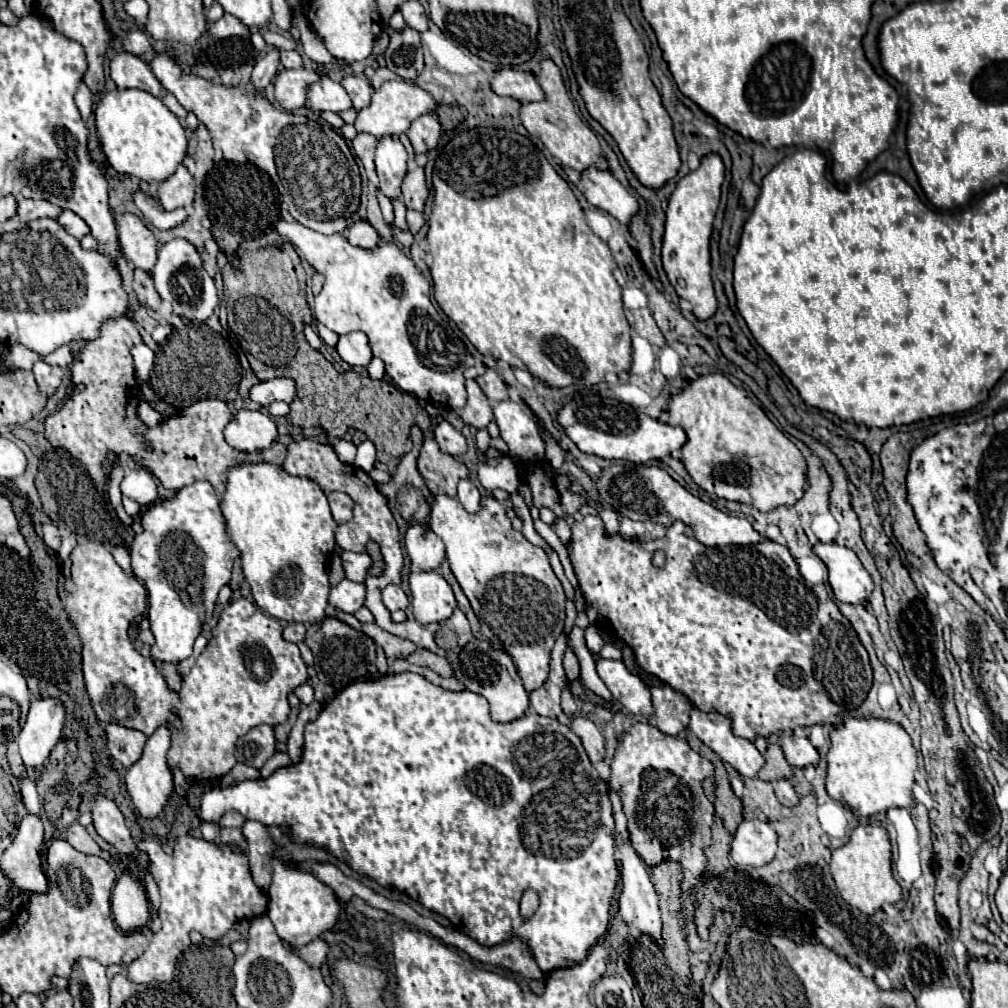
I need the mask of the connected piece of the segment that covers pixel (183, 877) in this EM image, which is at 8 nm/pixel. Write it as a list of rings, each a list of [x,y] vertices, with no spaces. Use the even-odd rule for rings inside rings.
[[[221,829],[221,845],[207,843],[195,837],[183,837],[177,841],[173,855],[163,853],[157,841],[143,839],[139,849],[149,855],[147,871],[153,875],[161,895],[161,933],[155,933],[145,955],[129,963],[127,979],[131,983],[171,983],[177,957],[189,947],[189,933],[195,929],[209,939],[221,939],[237,921],[245,917],[257,917],[267,911],[267,897],[257,889],[251,879],[245,841],[239,829]],[[239,847],[241,853],[235,851]],[[169,881],[169,883],[163,883]]]

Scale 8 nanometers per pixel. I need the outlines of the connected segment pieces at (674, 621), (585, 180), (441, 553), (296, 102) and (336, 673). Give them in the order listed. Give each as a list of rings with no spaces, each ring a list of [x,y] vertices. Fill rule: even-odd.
[[[585,515],[583,521],[575,521],[571,527],[571,541],[567,543],[571,563],[575,569],[575,575],[579,579],[579,587],[583,589],[585,597],[585,613],[587,619],[605,633],[613,633],[619,639],[623,639],[635,653],[637,665],[671,685],[673,689],[681,691],[687,695],[697,709],[703,711],[717,711],[725,713],[733,719],[733,733],[739,737],[745,737],[753,741],[757,735],[771,735],[777,731],[789,731],[797,725],[815,725],[815,723],[837,723],[837,713],[847,713],[855,709],[857,705],[863,703],[867,697],[867,691],[873,683],[871,675],[871,665],[869,665],[869,655],[865,647],[859,643],[857,633],[853,631],[851,623],[841,615],[837,605],[829,599],[827,589],[823,583],[815,587],[807,587],[803,577],[797,571],[795,559],[791,557],[789,549],[785,545],[779,545],[775,541],[761,541],[753,545],[753,555],[751,555],[751,545],[737,545],[737,547],[705,547],[693,539],[691,529],[683,525],[681,521],[675,521],[671,527],[667,527],[667,535],[655,541],[637,541],[637,539],[623,539],[619,533],[609,535],[605,531],[605,525],[601,517],[597,515]],[[655,551],[665,551],[665,565],[655,567],[651,563],[651,557]]]
[[[587,167],[581,171],[581,189],[591,205],[611,213],[623,225],[629,225],[639,209],[637,199],[601,167]]]
[[[413,523],[405,533],[405,549],[411,557],[411,563],[421,571],[433,571],[445,559],[445,545],[427,525]]]
[[[281,69],[275,79],[275,101],[285,109],[285,111],[295,111],[305,107],[307,103],[307,85],[315,83],[319,75],[315,71],[307,69]]]
[[[325,617],[321,623],[313,623],[307,627],[305,643],[311,647],[315,655],[315,671],[319,681],[331,685],[335,691],[345,689],[355,681],[371,681],[377,679],[375,663],[375,643],[361,631],[351,629],[335,617]]]

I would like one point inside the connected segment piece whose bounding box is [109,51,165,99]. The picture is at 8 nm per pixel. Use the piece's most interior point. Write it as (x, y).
(127, 70)

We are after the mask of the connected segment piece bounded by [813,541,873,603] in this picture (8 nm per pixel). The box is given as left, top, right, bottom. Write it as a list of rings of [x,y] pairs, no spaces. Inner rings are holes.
[[[815,543],[815,555],[829,569],[829,585],[835,593],[835,599],[843,603],[863,603],[873,591],[873,579],[863,569],[857,555],[837,543]]]

